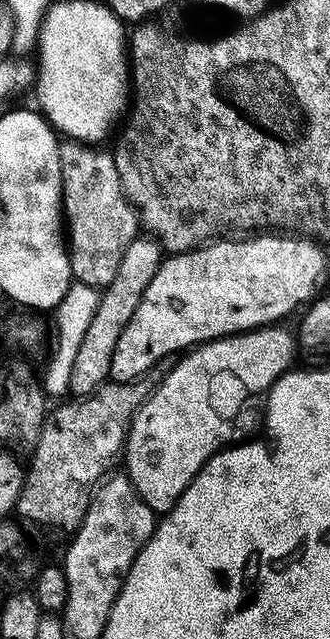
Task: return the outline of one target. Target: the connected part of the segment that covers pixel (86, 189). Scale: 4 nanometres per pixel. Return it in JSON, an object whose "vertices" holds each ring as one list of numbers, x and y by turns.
{"vertices":[[62,140,58,144,61,168,61,207,67,226,69,271,73,281,103,291,115,279,123,251,139,235,137,209,127,199,115,171,112,152,89,143]]}

